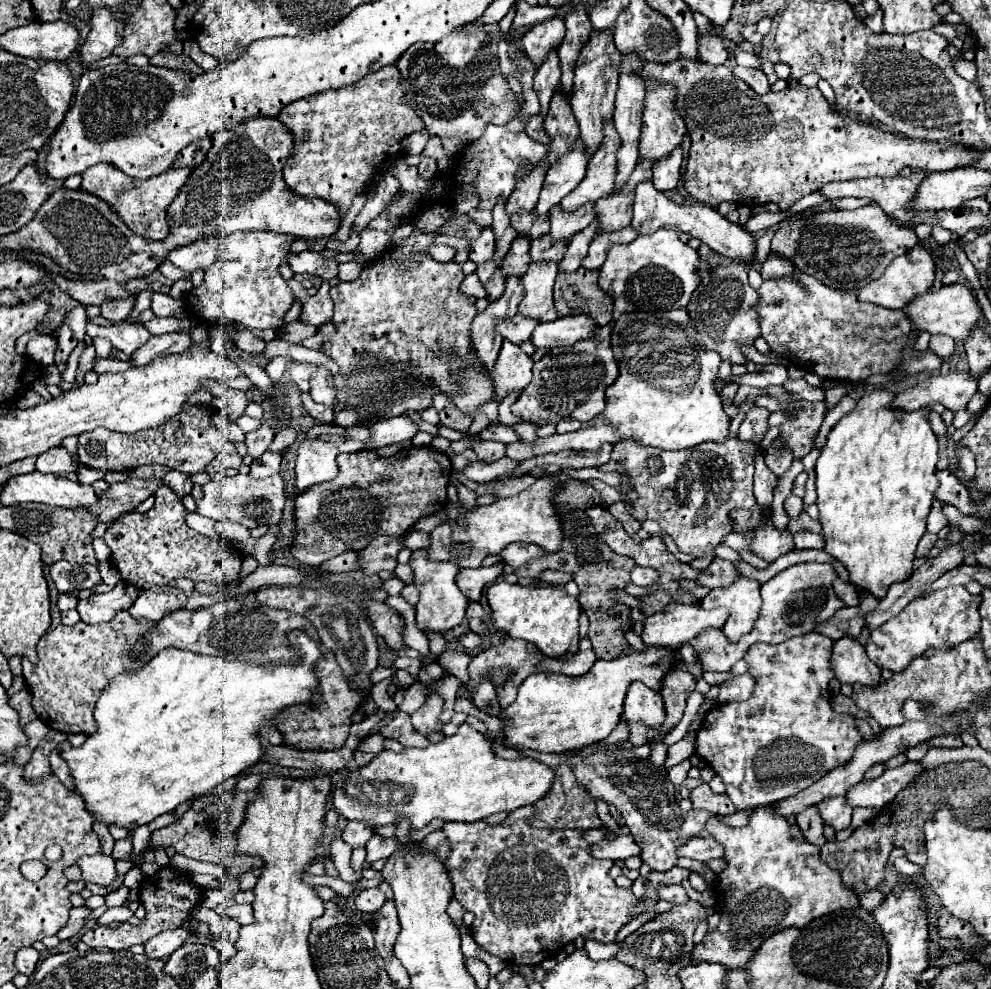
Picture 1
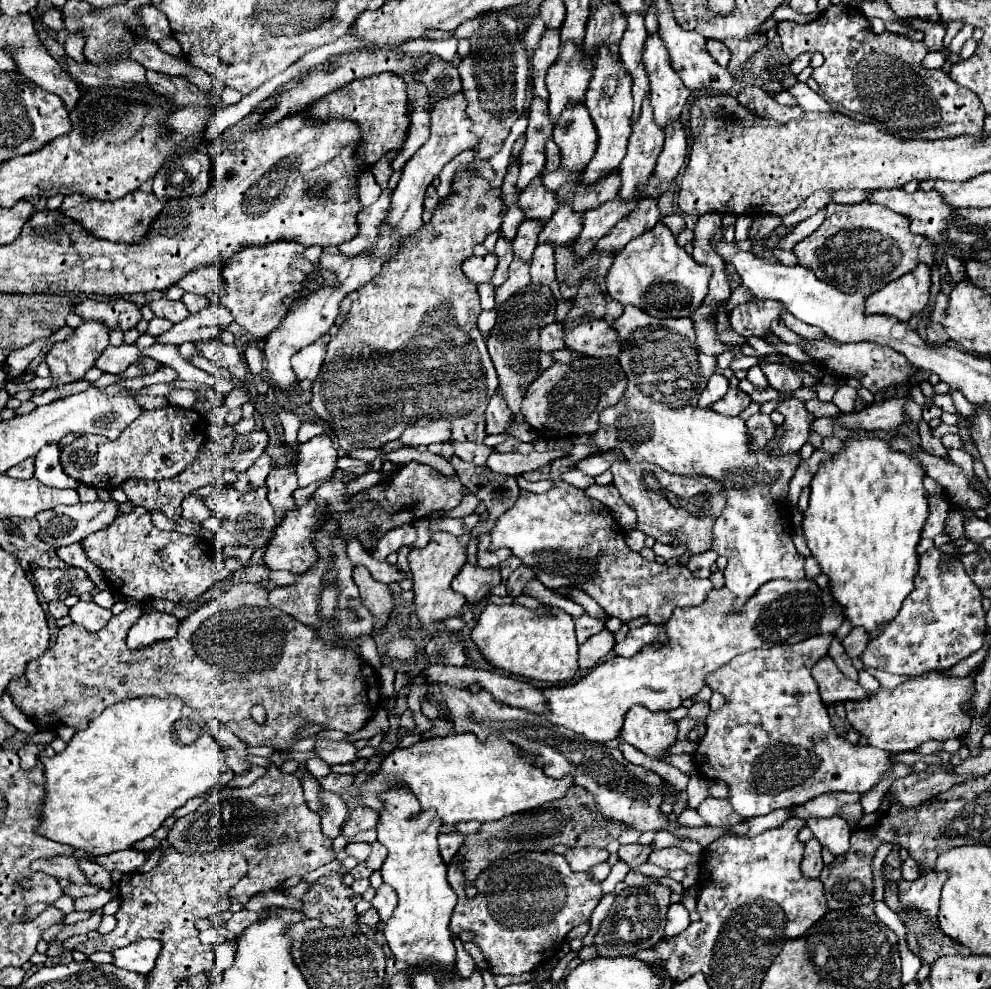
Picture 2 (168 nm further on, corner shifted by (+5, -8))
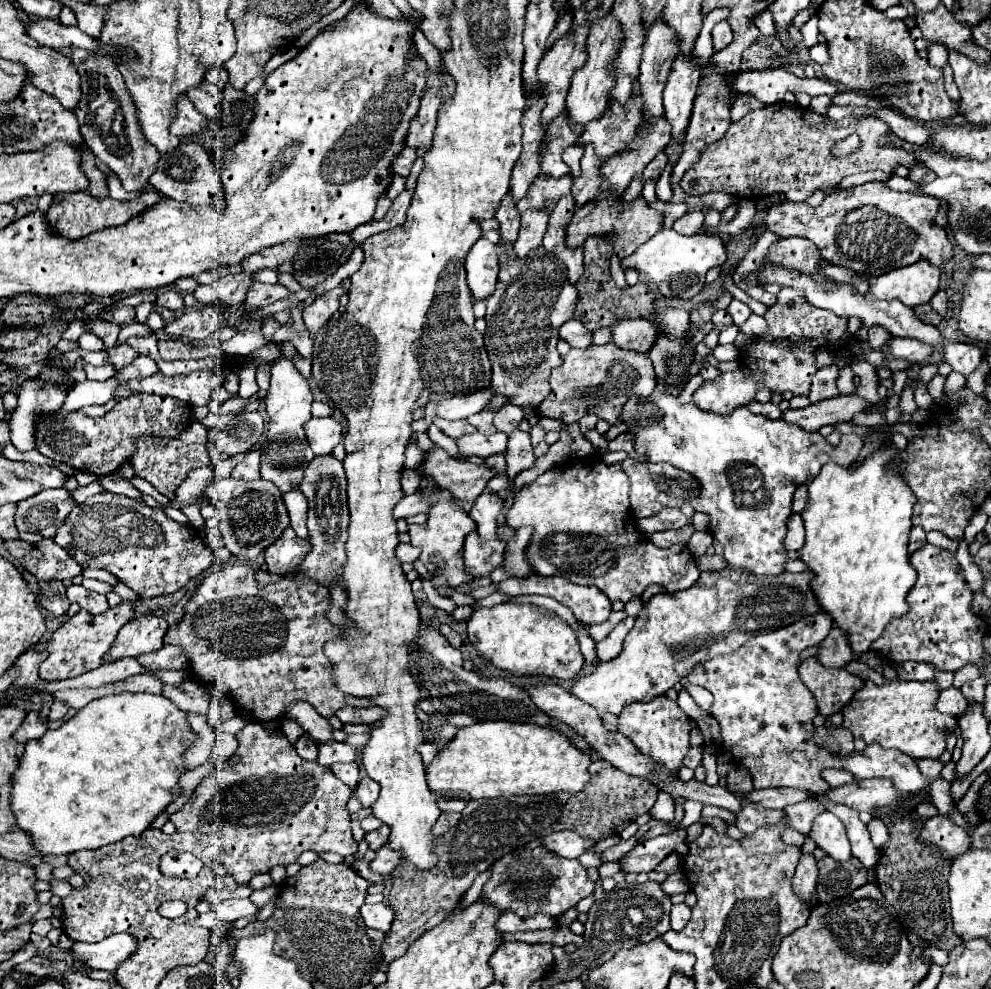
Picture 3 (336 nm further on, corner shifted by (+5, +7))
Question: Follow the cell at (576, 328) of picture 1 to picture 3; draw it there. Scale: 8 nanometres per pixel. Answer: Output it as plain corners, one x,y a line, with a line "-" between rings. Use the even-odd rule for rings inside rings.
651,319
615,321
615,325
611,325
611,333
615,345
639,353
647,353
647,349
651,349
661,335
659,327

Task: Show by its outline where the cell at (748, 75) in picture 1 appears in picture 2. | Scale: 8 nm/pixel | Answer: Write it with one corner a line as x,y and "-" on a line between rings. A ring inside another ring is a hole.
745,86
739,94
737,100
743,102
747,108
751,108
753,112
779,120
779,122
789,122
793,118
801,116
801,108
799,106
779,106
769,94
765,94
759,86

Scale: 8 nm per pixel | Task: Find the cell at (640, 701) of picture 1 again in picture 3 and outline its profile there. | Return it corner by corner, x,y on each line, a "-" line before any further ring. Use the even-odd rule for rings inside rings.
665,695
651,699
649,703
631,703
619,713
617,729
639,749
639,753
649,755
653,763
665,767
671,773
671,779
677,779
677,773
683,765
683,757
687,755
691,719
679,709
679,705

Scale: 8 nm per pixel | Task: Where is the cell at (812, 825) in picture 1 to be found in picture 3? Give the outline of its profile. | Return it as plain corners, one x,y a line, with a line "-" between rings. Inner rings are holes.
803,855
793,875
795,895
801,897
805,903
809,903
815,893
815,885
817,885
817,861
813,855

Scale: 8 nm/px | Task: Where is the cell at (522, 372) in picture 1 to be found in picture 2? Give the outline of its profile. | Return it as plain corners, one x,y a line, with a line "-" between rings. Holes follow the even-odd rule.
497,388
485,410
485,432
501,434
509,424
511,424
511,410
507,408
507,402
503,400
501,388

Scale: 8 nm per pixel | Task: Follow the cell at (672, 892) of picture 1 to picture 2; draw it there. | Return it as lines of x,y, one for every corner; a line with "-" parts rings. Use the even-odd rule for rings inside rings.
673,902
669,906
667,912
667,926
665,926
665,936
675,936
679,932
683,932
689,926
689,912
685,910
685,906
681,902

